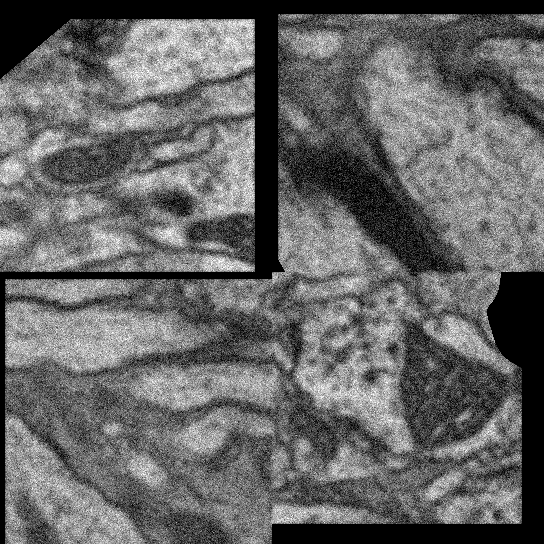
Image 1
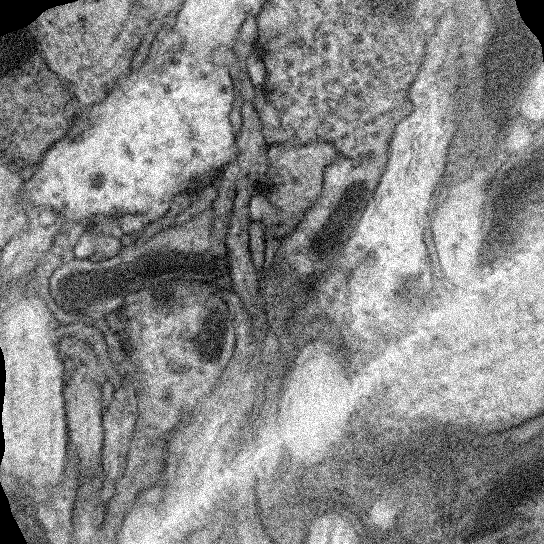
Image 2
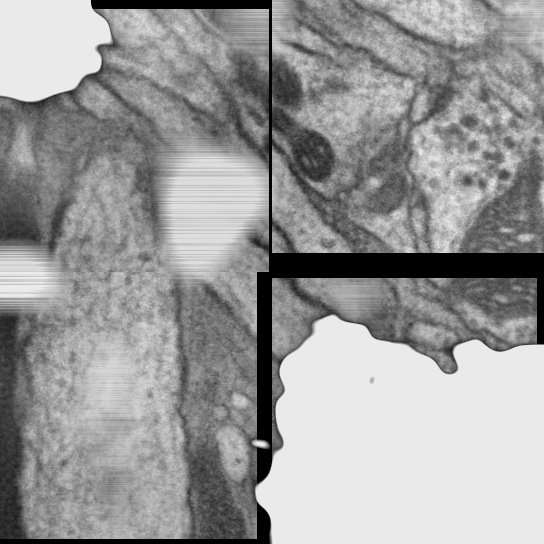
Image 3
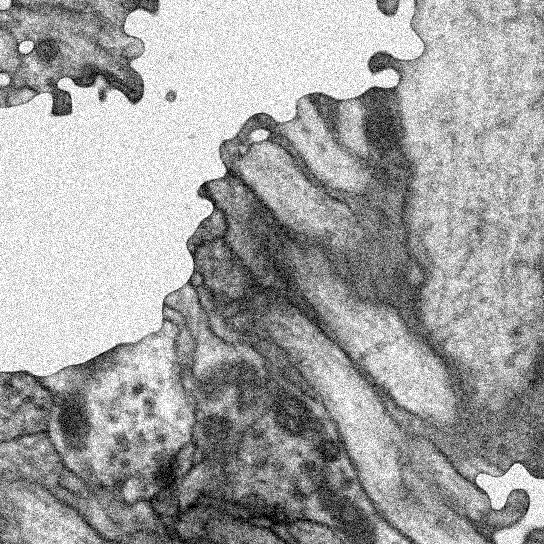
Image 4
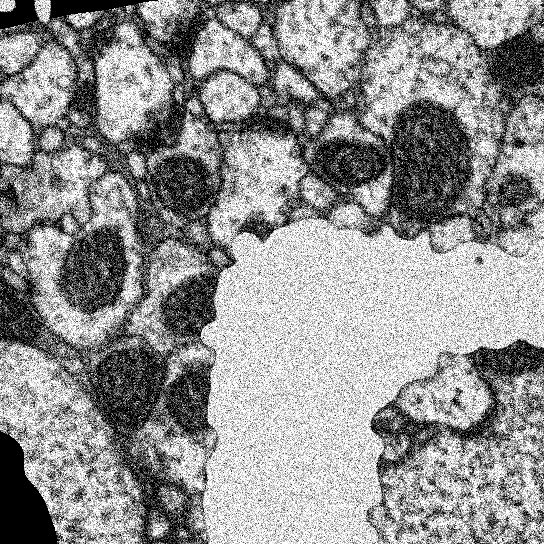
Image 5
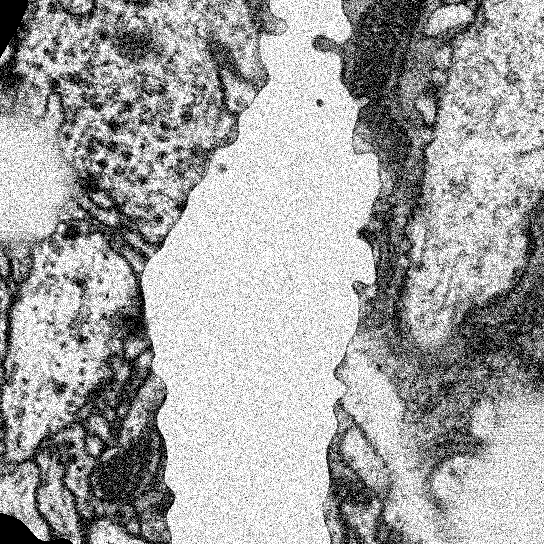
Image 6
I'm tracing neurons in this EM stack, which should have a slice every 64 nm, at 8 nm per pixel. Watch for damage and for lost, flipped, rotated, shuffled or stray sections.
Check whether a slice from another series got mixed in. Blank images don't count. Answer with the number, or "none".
5

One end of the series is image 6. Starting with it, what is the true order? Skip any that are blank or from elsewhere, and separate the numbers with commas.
6, 2, 4, 3, 1

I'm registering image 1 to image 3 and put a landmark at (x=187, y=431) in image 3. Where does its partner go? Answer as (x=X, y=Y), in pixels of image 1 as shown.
(x=96, y=487)

